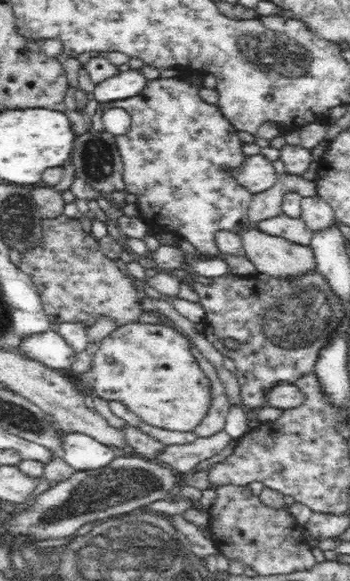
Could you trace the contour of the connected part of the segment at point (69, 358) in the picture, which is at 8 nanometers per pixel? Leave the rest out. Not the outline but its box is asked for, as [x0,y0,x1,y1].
[17,328,77,370]

